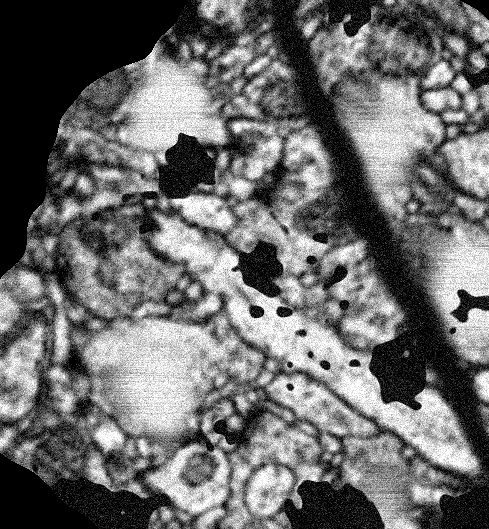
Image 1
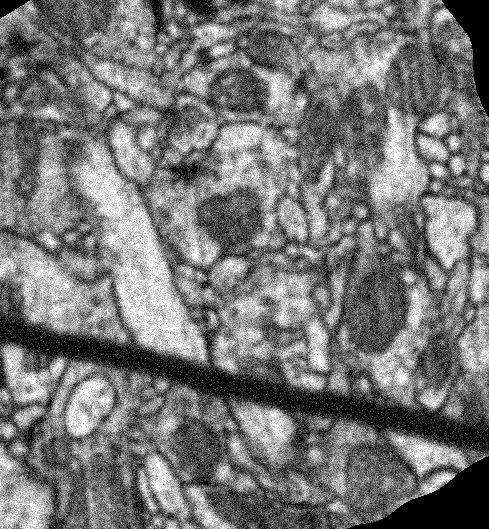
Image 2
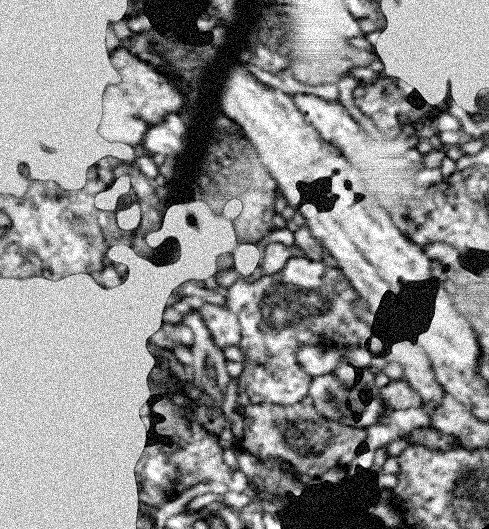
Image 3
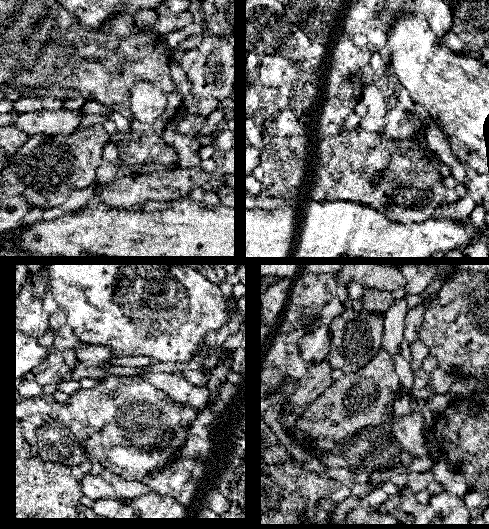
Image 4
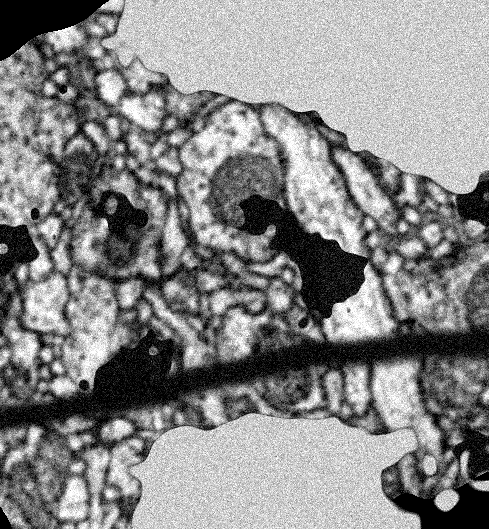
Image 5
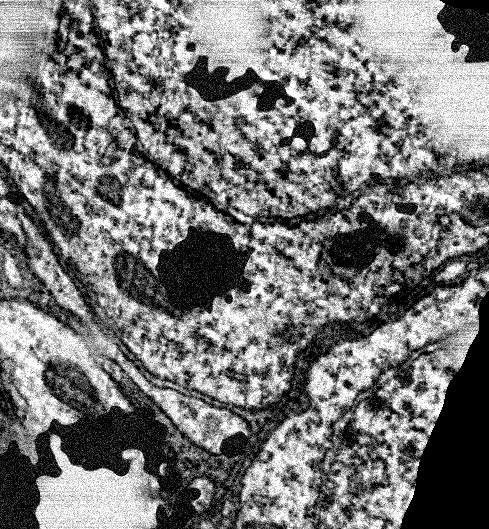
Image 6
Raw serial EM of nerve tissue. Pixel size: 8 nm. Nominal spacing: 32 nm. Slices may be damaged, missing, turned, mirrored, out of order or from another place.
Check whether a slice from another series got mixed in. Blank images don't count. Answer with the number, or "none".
6

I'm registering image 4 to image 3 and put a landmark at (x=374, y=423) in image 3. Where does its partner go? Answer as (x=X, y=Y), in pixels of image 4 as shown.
(x=383, y=340)

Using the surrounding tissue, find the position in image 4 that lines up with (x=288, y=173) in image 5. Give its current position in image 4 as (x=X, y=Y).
(x=120, y=251)

